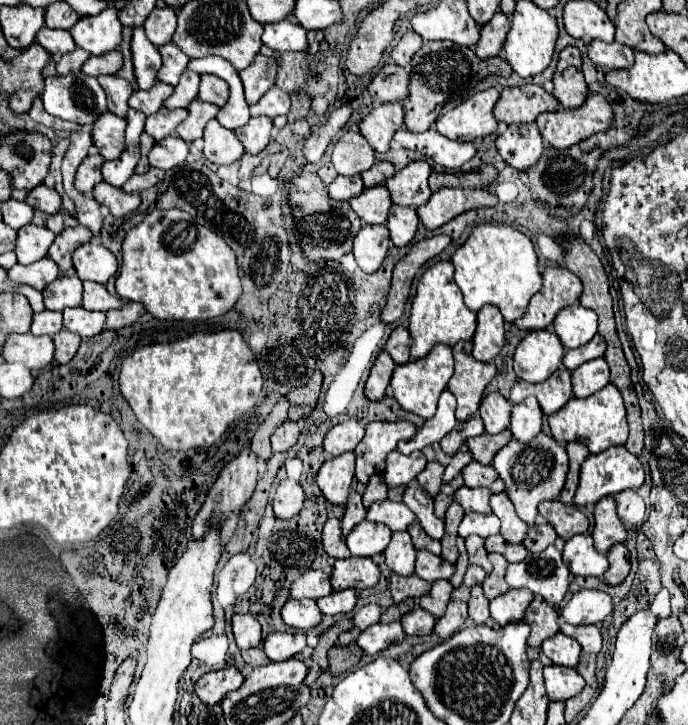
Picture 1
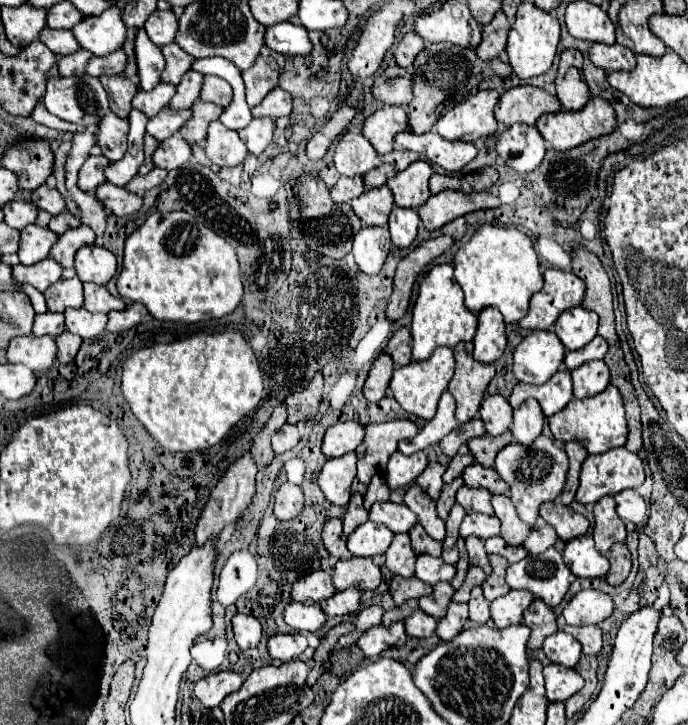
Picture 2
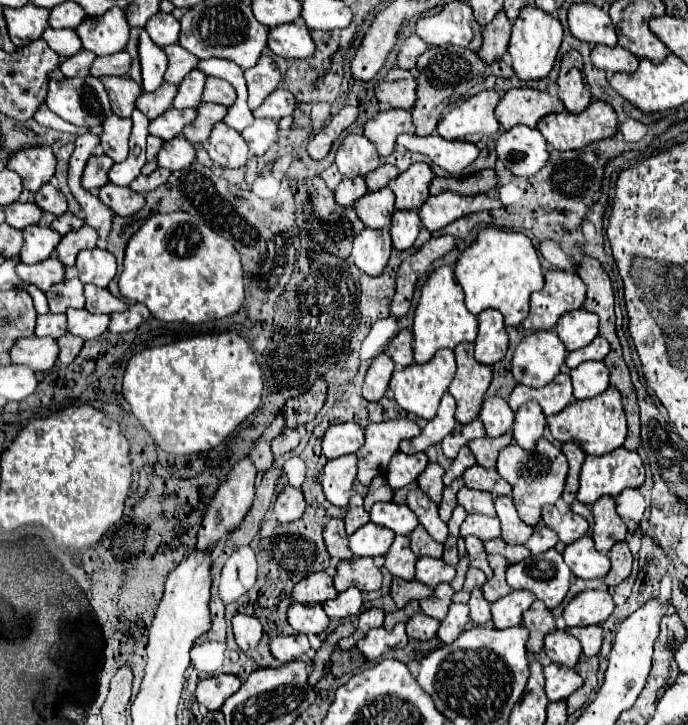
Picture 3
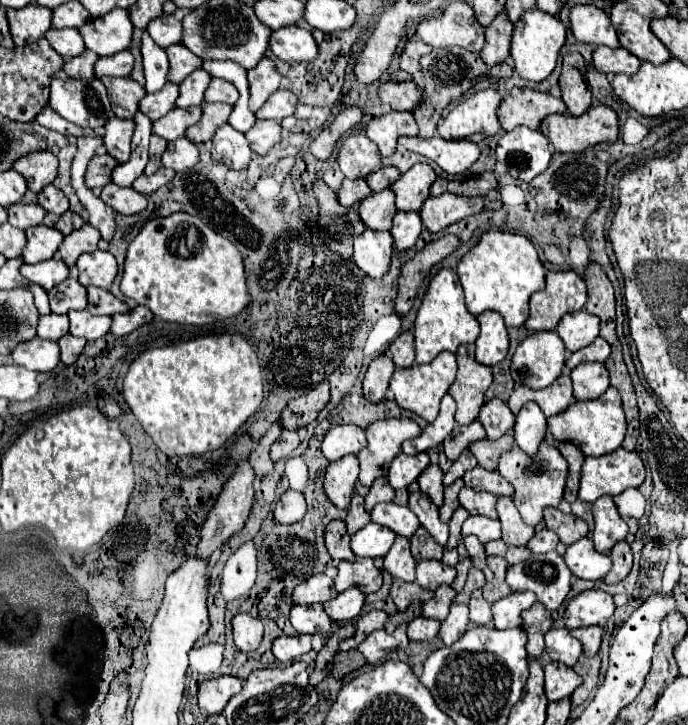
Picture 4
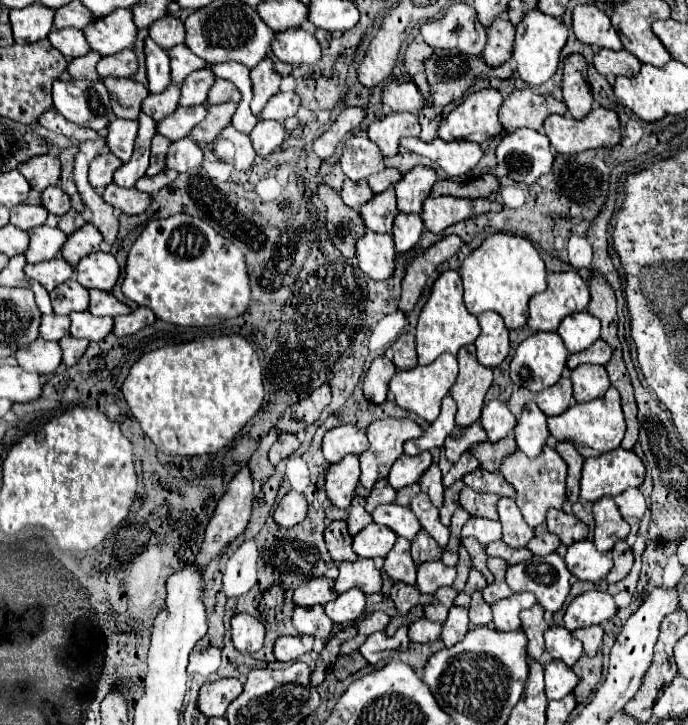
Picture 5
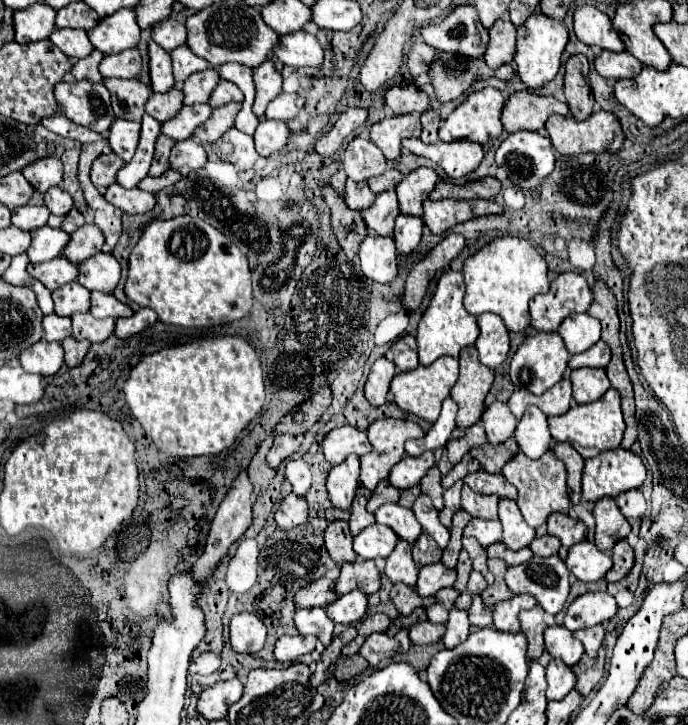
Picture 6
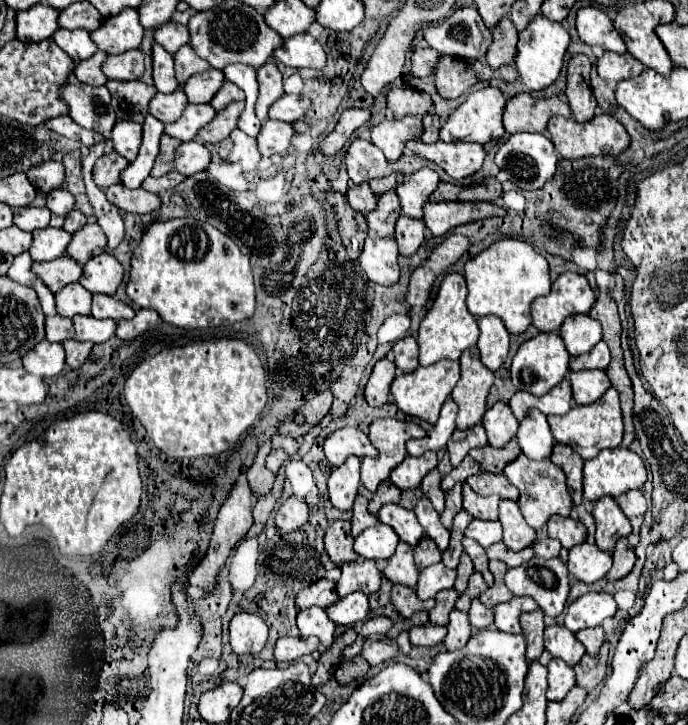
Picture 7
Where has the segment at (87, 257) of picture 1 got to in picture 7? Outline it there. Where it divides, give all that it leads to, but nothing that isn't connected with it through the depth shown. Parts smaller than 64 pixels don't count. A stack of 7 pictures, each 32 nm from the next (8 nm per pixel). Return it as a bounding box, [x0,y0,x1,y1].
[80,252,124,296]

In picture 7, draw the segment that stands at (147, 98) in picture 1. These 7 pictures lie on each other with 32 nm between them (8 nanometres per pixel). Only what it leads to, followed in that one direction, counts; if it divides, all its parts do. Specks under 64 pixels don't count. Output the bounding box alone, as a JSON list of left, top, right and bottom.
[148,90,188,124]

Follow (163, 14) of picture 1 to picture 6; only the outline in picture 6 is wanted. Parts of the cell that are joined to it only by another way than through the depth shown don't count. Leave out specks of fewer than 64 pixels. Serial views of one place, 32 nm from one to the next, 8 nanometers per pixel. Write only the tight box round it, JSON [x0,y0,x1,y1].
[152,18,186,52]

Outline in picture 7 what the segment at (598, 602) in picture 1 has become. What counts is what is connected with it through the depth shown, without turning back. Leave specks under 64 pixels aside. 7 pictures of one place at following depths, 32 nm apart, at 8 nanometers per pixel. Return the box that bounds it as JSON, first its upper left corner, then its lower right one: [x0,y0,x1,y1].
[564,592,618,632]

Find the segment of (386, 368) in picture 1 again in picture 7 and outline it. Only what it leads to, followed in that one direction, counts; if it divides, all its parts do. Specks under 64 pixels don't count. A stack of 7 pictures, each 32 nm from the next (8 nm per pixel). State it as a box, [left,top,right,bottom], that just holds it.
[366,358,396,406]

